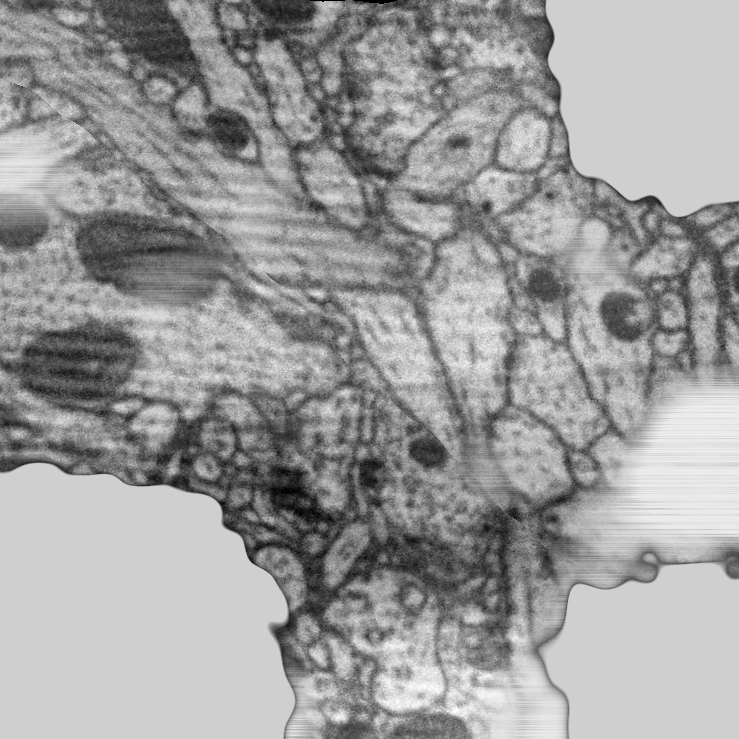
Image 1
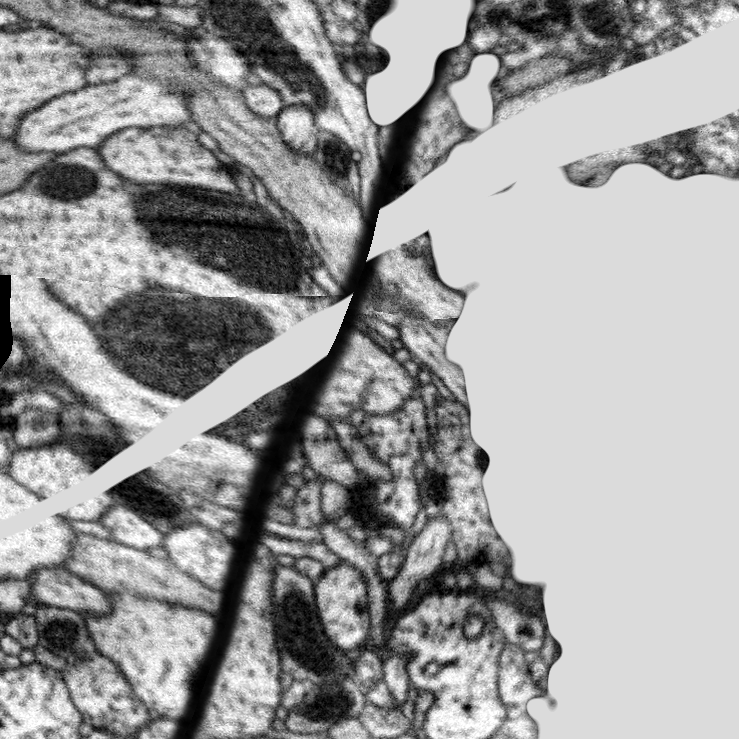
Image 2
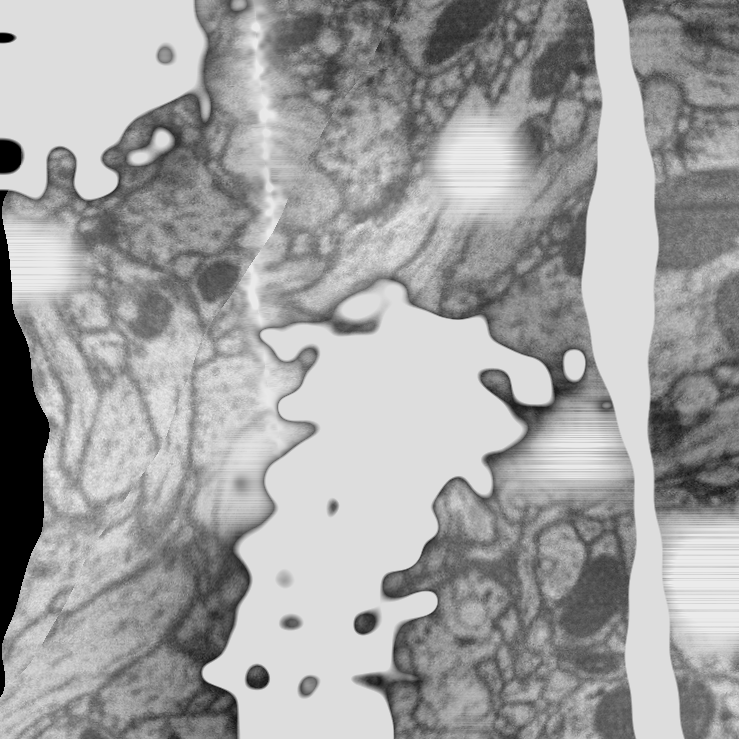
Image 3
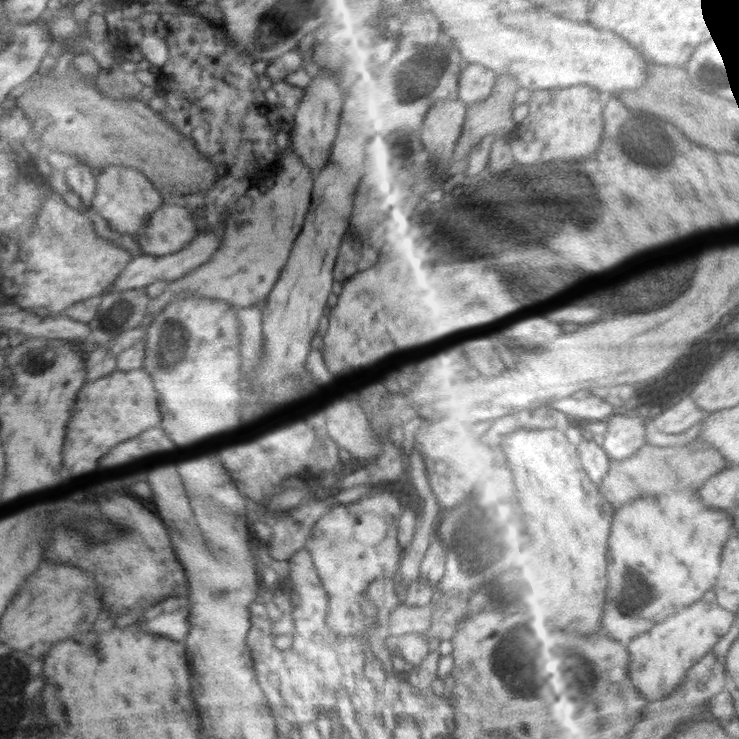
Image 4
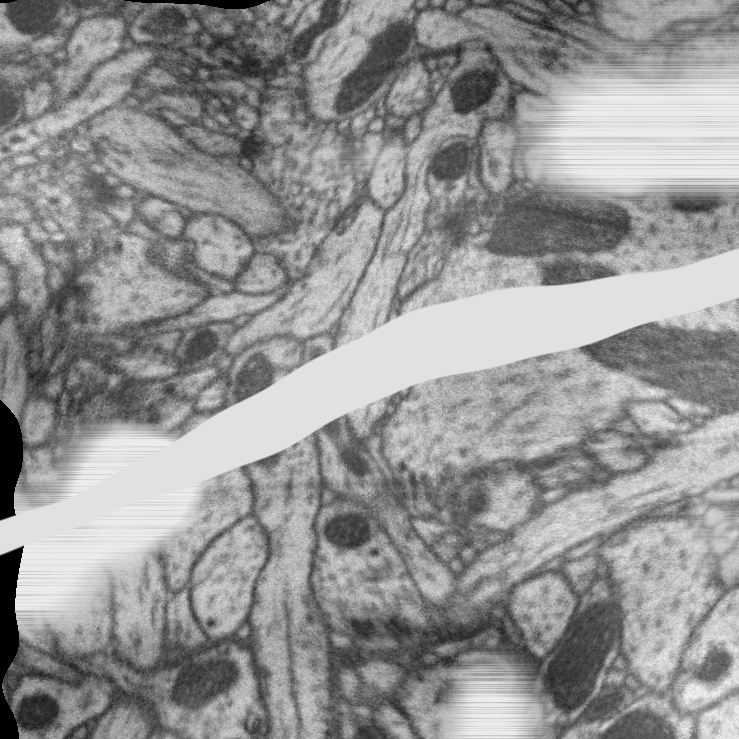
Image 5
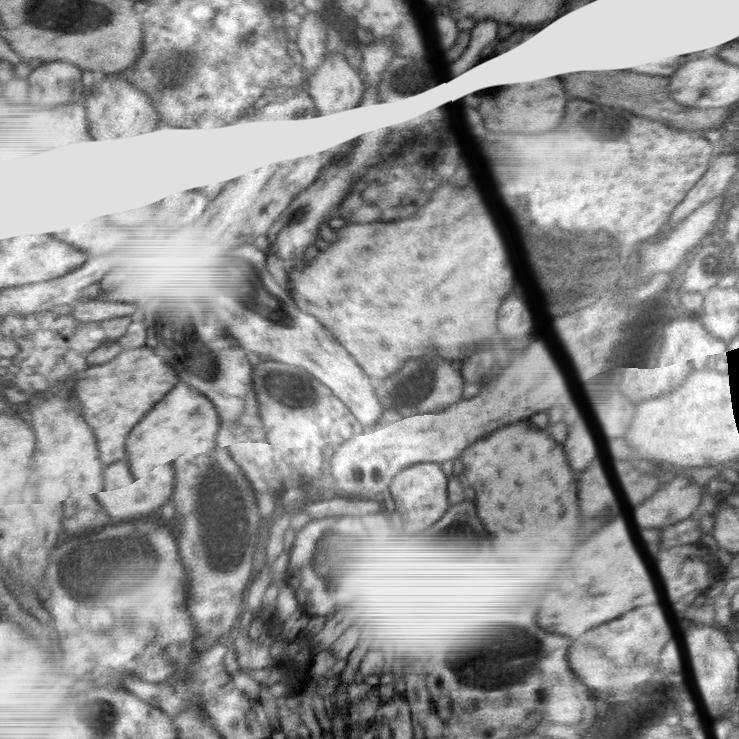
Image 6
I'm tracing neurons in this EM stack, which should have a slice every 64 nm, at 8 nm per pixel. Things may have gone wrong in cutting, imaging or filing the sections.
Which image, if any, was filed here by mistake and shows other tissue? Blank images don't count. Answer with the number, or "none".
none

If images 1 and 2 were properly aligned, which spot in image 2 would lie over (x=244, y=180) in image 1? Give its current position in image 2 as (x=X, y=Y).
(x=344, y=204)

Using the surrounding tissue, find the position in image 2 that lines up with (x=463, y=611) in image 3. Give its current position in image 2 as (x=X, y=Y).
(x=445, y=635)

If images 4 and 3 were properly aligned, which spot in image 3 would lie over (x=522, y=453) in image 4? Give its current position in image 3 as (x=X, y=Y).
(x=628, y=525)

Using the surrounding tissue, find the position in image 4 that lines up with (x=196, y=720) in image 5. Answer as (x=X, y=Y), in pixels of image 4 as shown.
(x=94, y=567)

